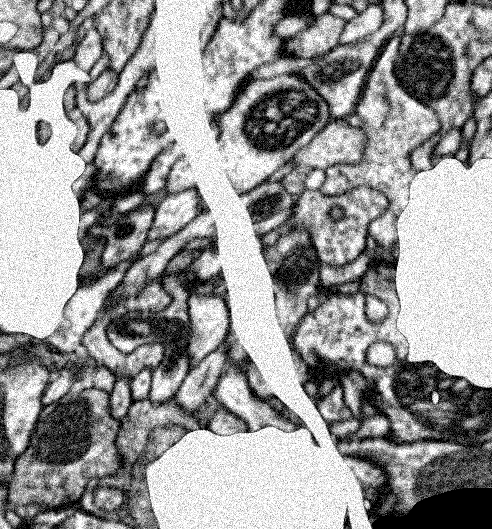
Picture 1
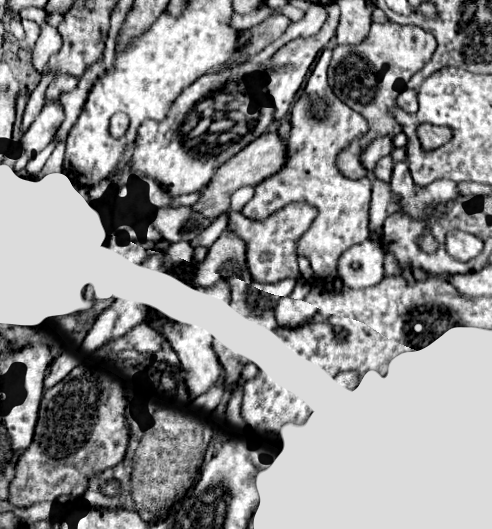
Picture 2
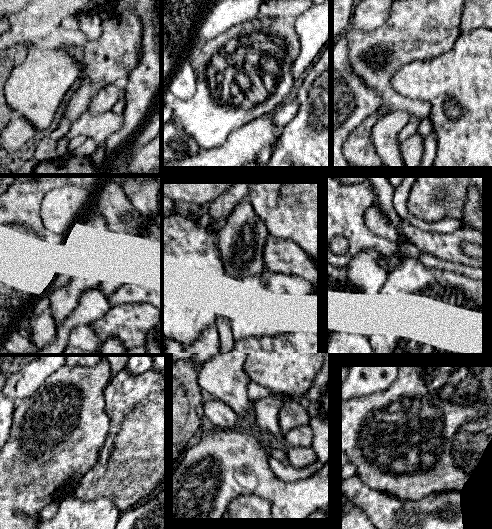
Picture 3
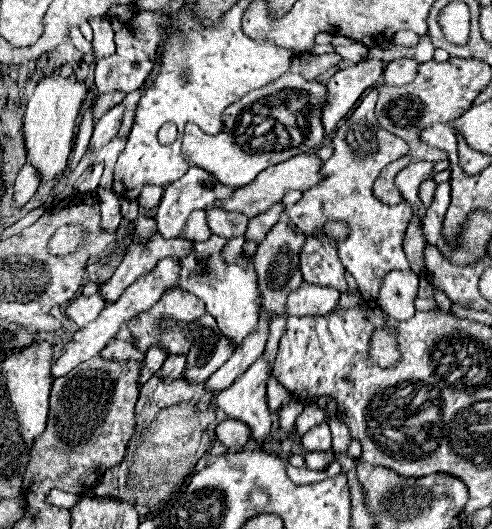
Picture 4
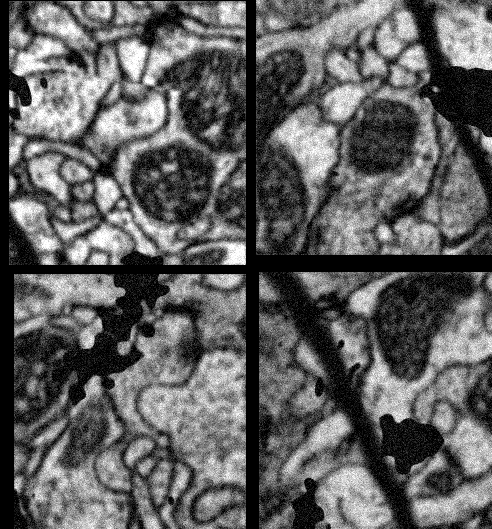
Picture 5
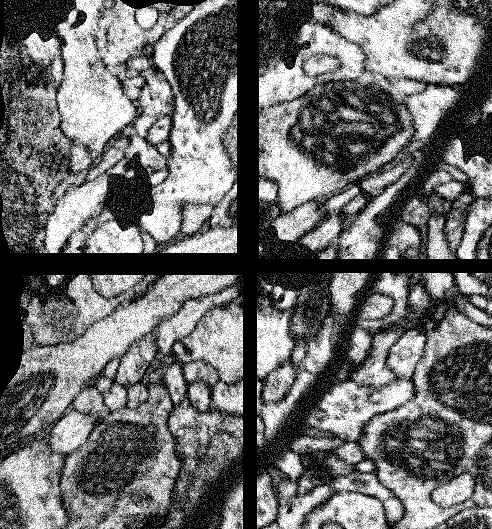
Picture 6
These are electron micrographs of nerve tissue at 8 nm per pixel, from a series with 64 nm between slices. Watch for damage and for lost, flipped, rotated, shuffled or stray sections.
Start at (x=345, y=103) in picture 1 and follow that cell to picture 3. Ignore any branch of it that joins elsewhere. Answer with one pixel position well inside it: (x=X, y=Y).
(x=319, y=24)

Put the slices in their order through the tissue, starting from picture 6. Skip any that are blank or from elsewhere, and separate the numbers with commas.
6, 5, 3, 4, 2, 1

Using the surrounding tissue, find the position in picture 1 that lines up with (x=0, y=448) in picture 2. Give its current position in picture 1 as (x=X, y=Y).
(x=2, y=452)

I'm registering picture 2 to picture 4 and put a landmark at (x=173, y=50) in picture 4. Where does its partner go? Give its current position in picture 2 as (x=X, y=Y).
(x=122, y=33)

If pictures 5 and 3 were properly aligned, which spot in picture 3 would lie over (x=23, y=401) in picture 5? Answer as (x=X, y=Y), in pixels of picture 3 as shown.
(x=249, y=81)

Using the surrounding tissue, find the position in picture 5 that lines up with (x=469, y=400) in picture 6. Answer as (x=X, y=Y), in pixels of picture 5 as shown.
(x=218, y=126)

